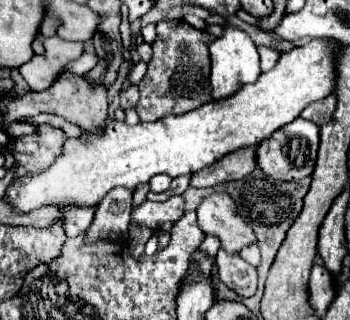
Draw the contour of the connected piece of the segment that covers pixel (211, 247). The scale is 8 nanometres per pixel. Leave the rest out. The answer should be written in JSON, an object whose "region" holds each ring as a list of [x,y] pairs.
{"region":[[[206,237],[206,239],[200,243],[200,247],[198,247],[198,251],[206,253],[212,261],[216,259],[214,255],[218,253],[218,249],[220,249],[220,241],[218,241],[218,239],[214,239],[214,237]]]}

